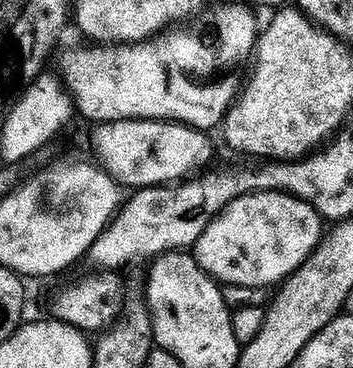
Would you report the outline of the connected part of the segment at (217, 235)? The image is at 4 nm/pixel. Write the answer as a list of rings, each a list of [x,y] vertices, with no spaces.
[[[251,192],[208,223],[193,255],[201,270],[220,285],[267,290],[270,284],[282,285],[292,276],[315,253],[324,236],[325,221],[315,205],[286,192]]]

